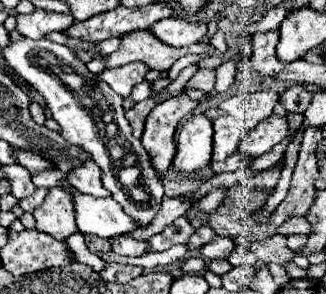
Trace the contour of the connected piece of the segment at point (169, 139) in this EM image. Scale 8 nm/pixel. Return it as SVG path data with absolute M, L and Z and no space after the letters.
M180 94L176 98L170 98L158 104L146 118L142 144L146 152L152 156L152 164L158 172L164 172L174 158L174 150L176 150L174 130L178 122L186 114L190 114L196 106L198 106L198 100L192 100L186 94Z

